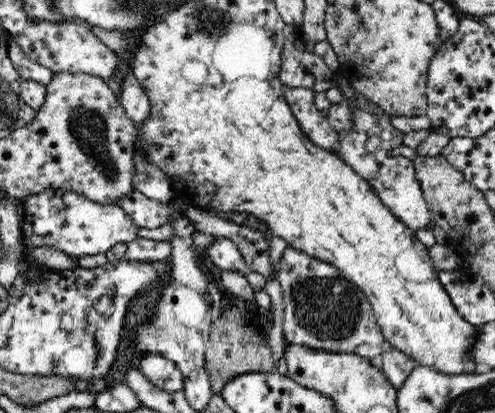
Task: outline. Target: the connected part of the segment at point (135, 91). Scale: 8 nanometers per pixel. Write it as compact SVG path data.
M133 74L124 79L119 99L121 99L126 116L130 116L136 125L140 125L150 115L148 96Z

